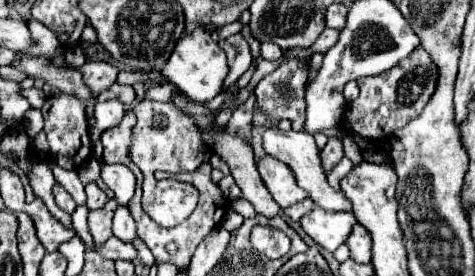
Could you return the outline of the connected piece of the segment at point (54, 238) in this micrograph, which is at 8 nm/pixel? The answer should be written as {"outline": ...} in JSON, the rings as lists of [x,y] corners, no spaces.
{"outline":[[[36,198],[32,204],[26,204],[24,208],[26,214],[30,214],[30,218],[34,220],[38,238],[42,242],[42,246],[46,248],[46,252],[56,252],[58,246],[70,238],[74,238],[74,230],[64,228],[44,206],[44,202],[40,198]]]}

